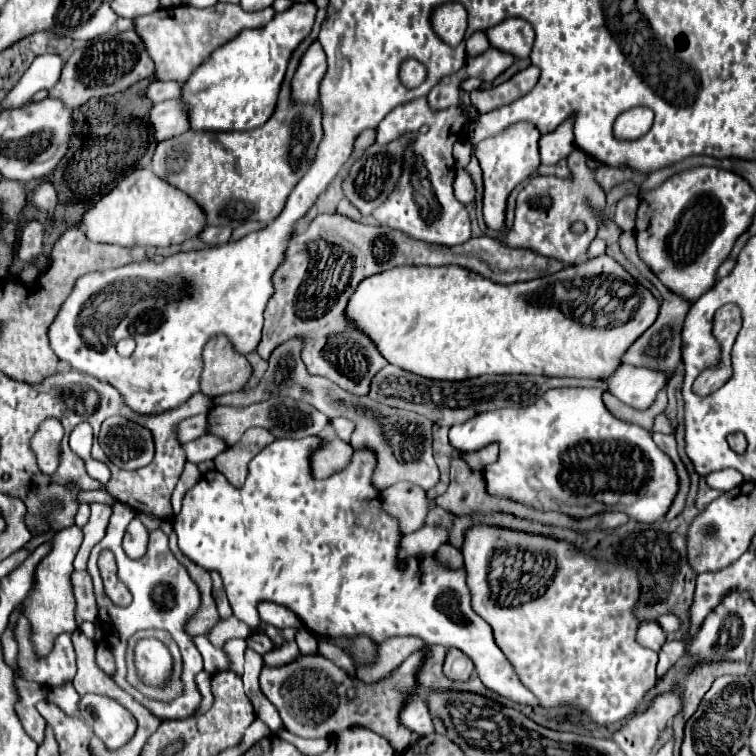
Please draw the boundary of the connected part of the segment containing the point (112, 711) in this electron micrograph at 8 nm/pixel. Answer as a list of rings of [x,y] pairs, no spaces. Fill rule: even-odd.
[[[85,694],[79,700],[79,716],[109,748],[127,744],[137,730],[137,722],[129,710],[119,706],[119,702],[99,694]]]

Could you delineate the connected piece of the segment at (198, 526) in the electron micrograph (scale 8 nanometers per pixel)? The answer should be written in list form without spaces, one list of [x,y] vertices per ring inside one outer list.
[[[315,436],[271,442],[251,460],[247,482],[241,488],[231,486],[221,472],[203,474],[183,496],[181,512],[173,516],[179,550],[201,568],[221,574],[233,614],[251,628],[259,626],[257,604],[275,602],[291,608],[301,622],[319,636],[367,634],[377,644],[389,636],[419,636],[427,644],[463,650],[473,660],[487,688],[513,702],[537,706],[537,698],[521,684],[511,662],[495,644],[491,626],[473,612],[465,570],[441,568],[433,554],[409,558],[403,568],[397,568],[401,532],[397,520],[381,510],[377,490],[371,486],[375,454],[357,450],[343,472],[327,480],[313,480],[309,476],[309,458],[317,446],[319,438]]]

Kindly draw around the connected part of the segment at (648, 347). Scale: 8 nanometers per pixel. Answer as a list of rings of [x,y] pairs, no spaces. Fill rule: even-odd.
[[[657,282],[659,286],[655,286],[661,292],[663,304],[659,310],[657,320],[653,322],[651,328],[647,328],[627,350],[627,354],[623,354],[621,364],[633,364],[633,366],[643,366],[643,368],[651,368],[651,370],[659,370],[663,374],[667,374],[667,380],[671,380],[671,376],[675,374],[679,362],[681,362],[681,328],[683,328],[683,320],[687,316],[689,310],[689,302],[685,302],[683,298],[675,296],[671,290],[667,290],[661,282]]]

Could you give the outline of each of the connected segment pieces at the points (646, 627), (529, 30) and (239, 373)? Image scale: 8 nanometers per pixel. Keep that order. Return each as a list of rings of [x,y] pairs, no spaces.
[[[645,622],[645,624],[639,628],[637,638],[639,638],[639,644],[641,644],[641,646],[647,646],[647,648],[651,648],[651,650],[655,650],[655,652],[659,652],[661,646],[665,644],[665,640],[667,640],[665,632],[661,630],[661,626],[659,626],[657,622]]]
[[[507,18],[501,24],[487,28],[485,36],[491,46],[513,54],[515,58],[529,58],[535,40],[533,26],[523,18]]]
[[[223,334],[211,338],[203,348],[203,374],[201,374],[201,394],[215,398],[225,392],[243,390],[251,376],[251,364],[243,354],[239,354],[229,338]]]

